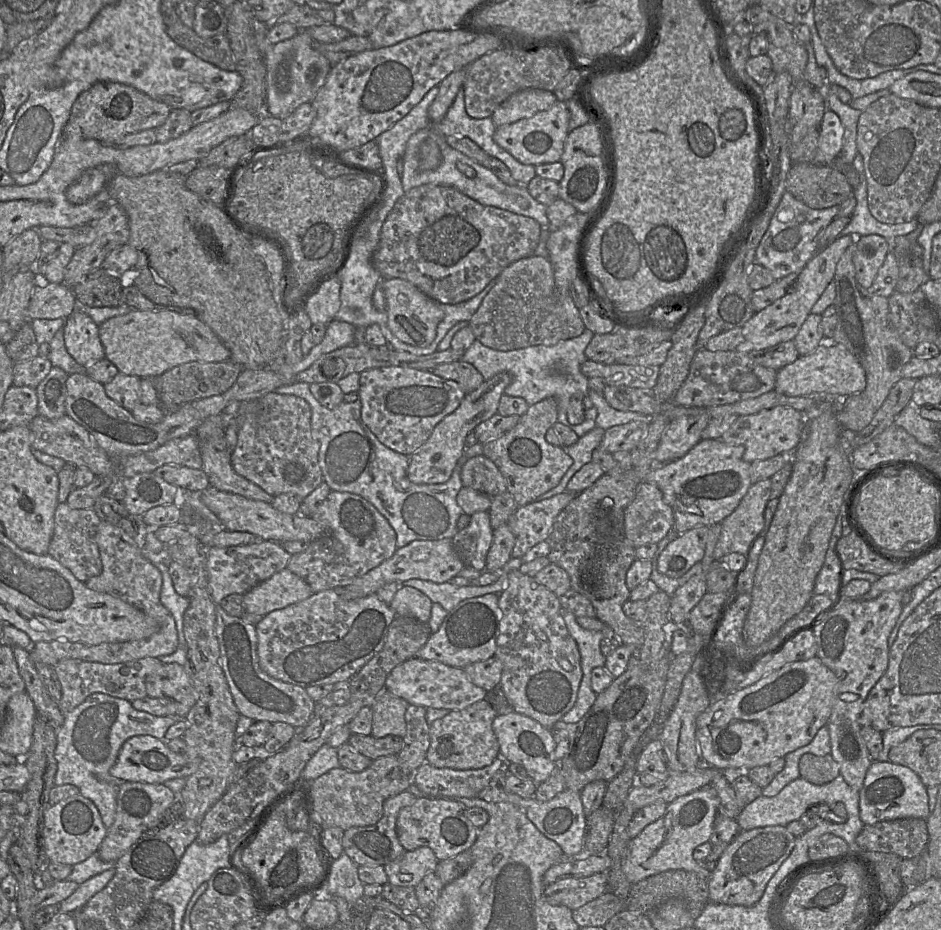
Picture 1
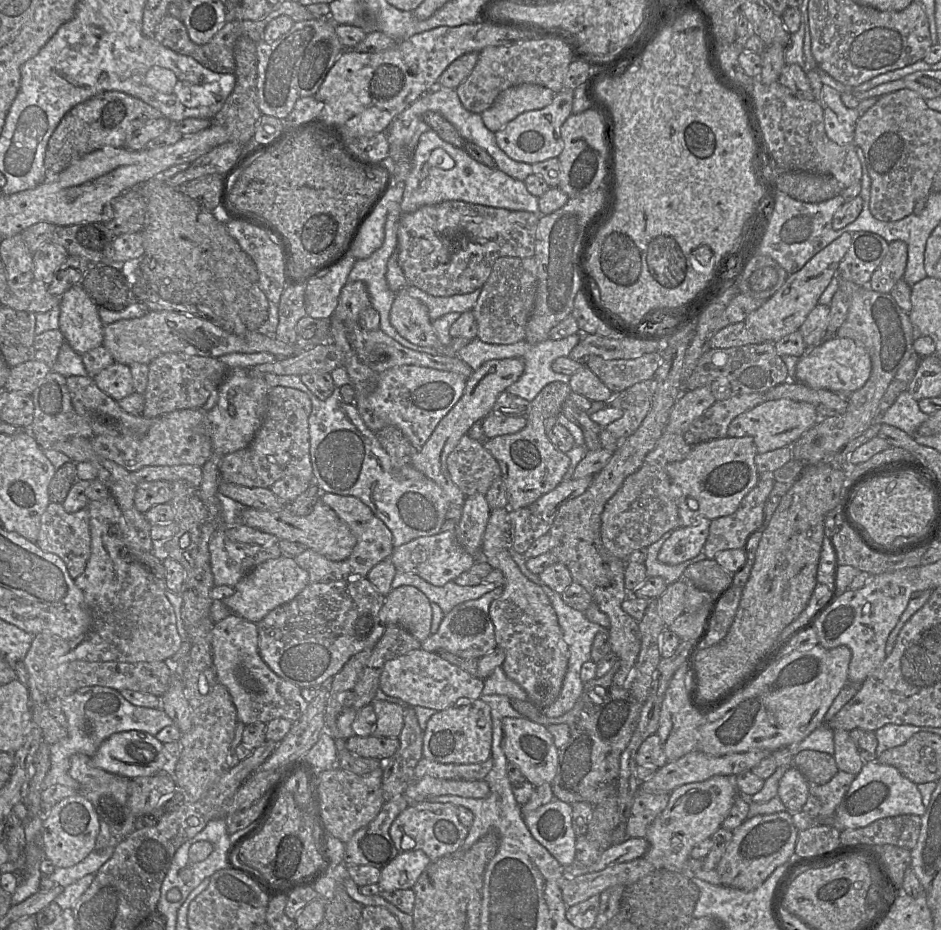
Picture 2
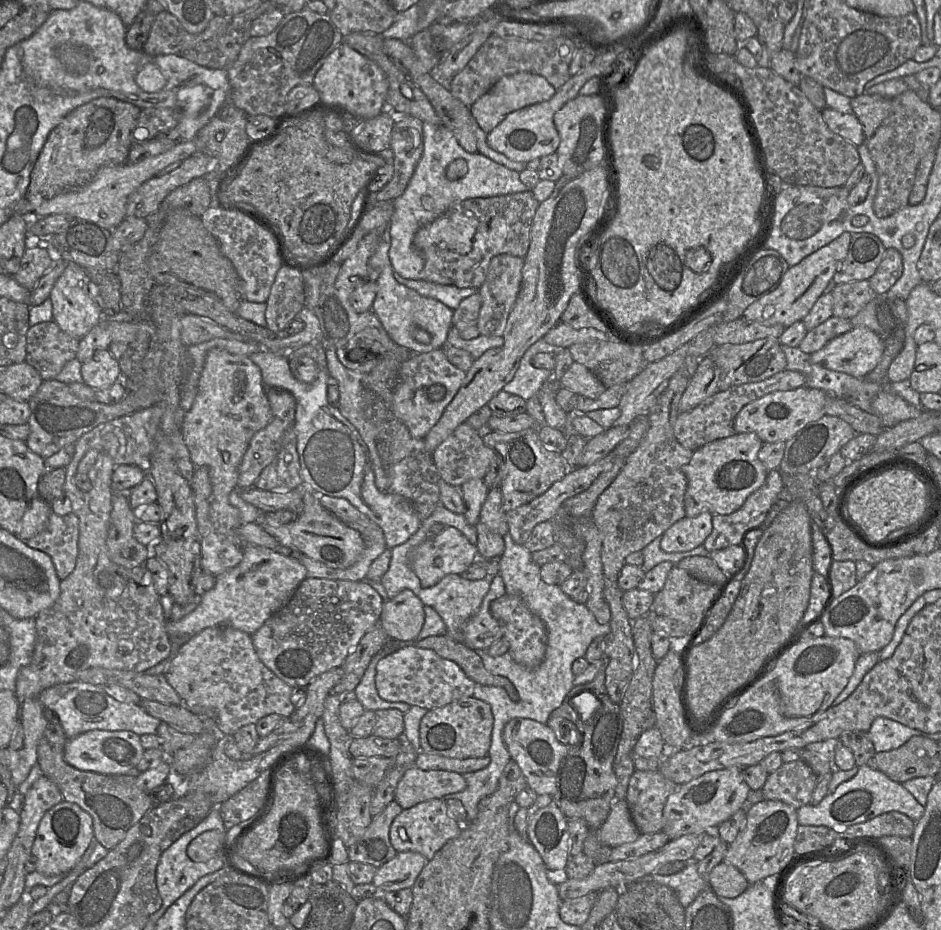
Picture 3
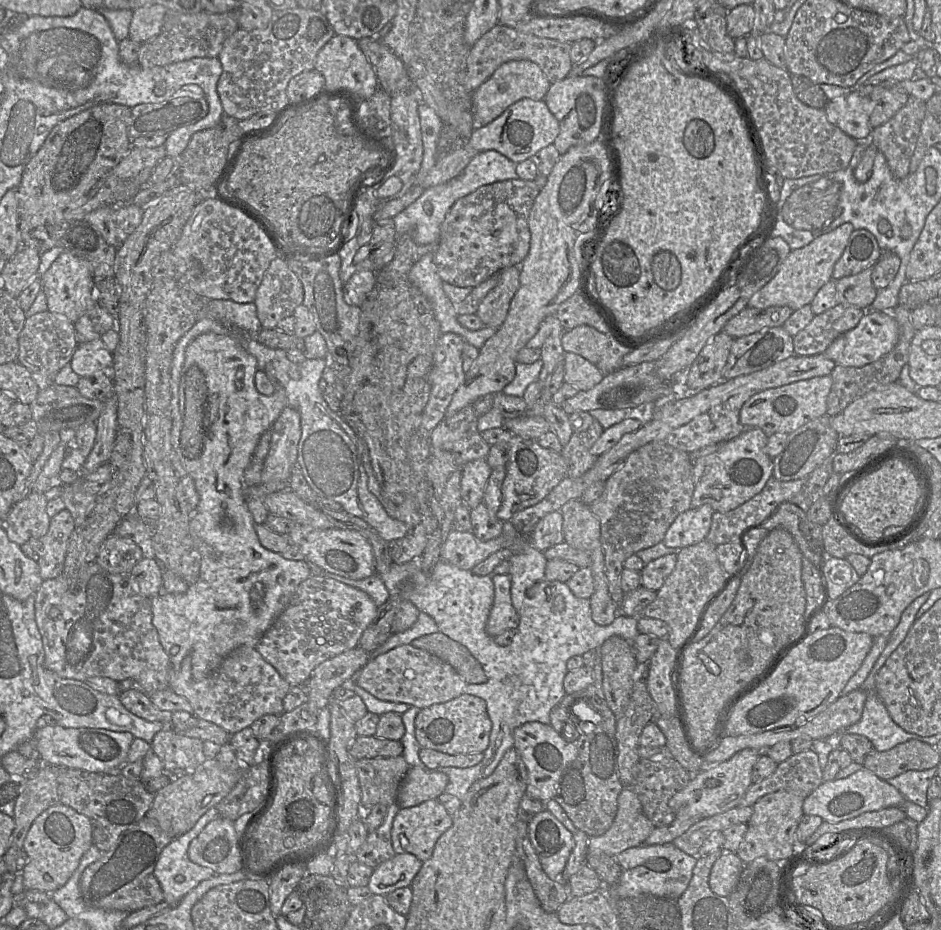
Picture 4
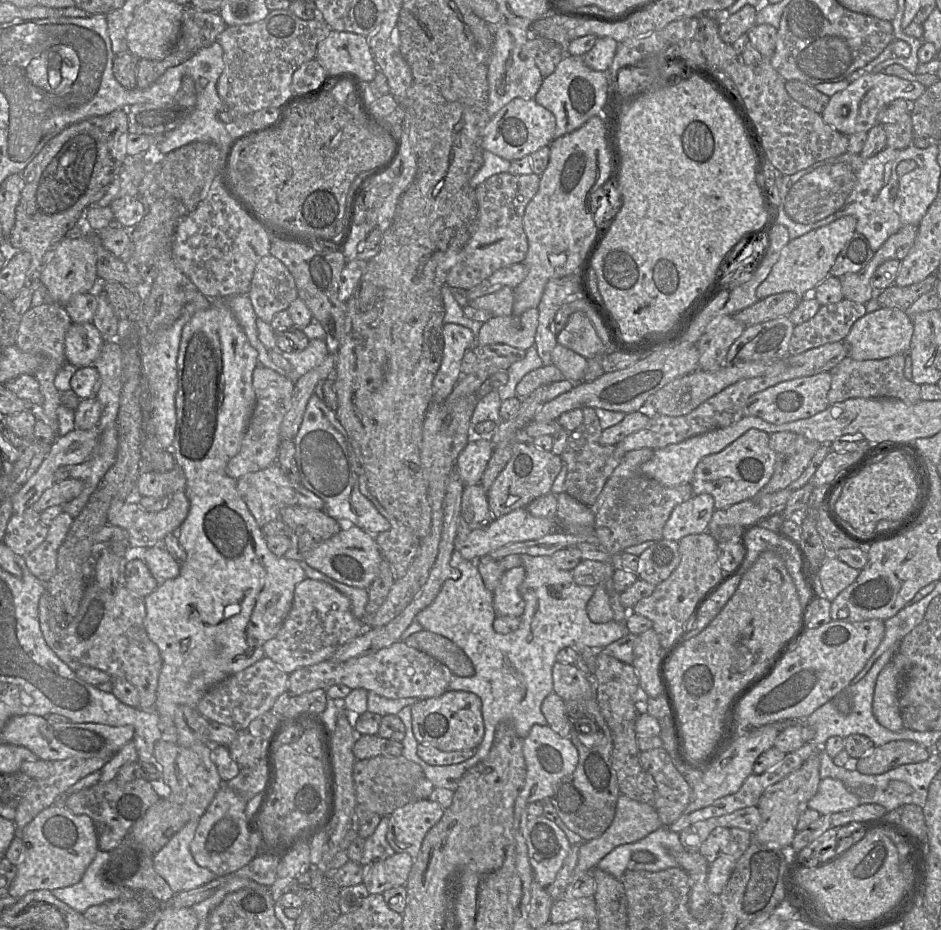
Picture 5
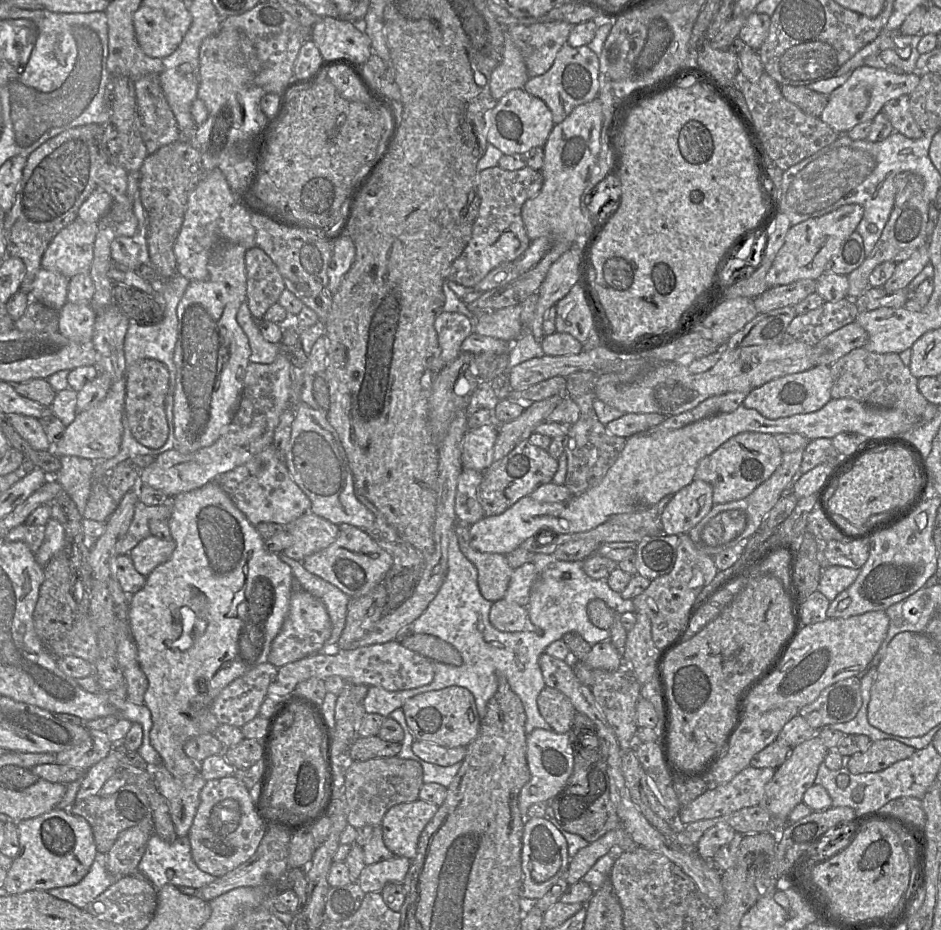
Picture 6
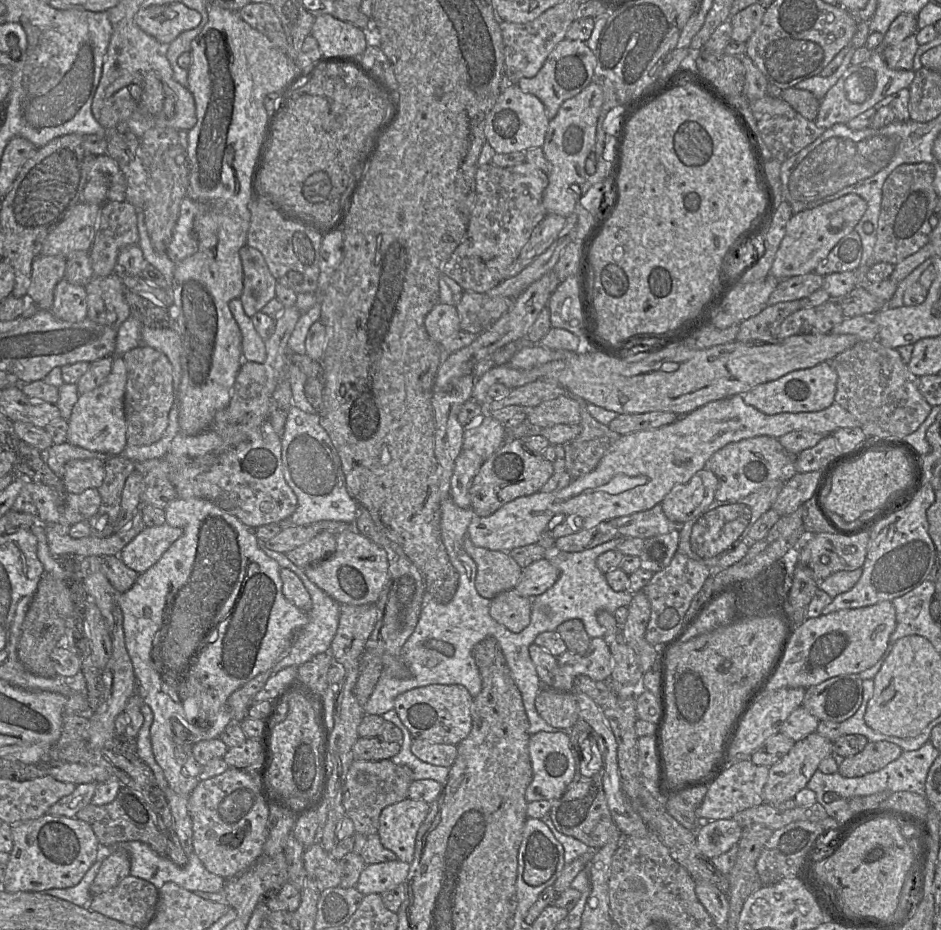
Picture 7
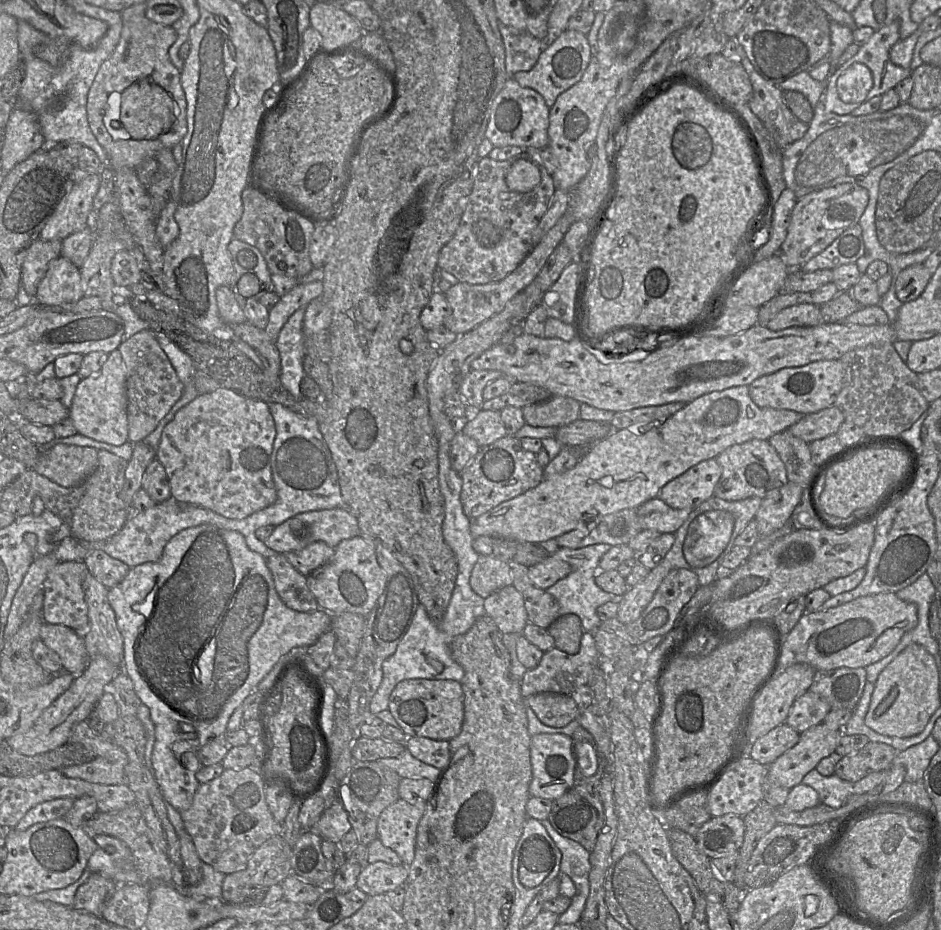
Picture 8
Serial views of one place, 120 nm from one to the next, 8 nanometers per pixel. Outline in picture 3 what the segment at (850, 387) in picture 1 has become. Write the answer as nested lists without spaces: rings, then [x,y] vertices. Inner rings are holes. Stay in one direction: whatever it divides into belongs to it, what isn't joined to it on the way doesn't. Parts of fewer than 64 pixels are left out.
[[[862,326],[835,337],[812,353],[810,360],[829,370],[863,379],[878,365],[883,351],[880,337]]]

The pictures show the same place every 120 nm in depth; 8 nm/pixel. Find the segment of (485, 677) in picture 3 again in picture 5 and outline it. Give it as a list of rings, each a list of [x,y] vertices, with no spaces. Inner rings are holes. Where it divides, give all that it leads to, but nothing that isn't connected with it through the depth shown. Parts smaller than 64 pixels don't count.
[[[421,630],[412,633],[403,642],[446,665],[454,675],[471,677],[475,674],[474,666],[465,652],[440,634]]]

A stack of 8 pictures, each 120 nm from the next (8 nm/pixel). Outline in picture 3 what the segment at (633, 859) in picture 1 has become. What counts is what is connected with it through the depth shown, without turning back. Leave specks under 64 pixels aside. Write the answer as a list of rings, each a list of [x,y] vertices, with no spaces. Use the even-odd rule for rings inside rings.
[[[736,766],[709,771],[679,785],[664,806],[662,831],[670,840],[687,834],[716,833],[716,828],[722,822],[748,805],[750,788],[743,778],[742,771],[743,768]],[[722,861],[709,876],[708,886],[718,897],[736,898],[750,885],[746,877],[735,866]]]

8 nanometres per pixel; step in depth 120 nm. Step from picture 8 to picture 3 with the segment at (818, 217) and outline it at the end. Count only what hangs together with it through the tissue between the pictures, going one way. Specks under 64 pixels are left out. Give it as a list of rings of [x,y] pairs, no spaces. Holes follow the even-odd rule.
[[[844,232],[829,244],[806,256],[786,271],[779,285],[769,294],[749,305],[743,313],[744,318],[766,326],[781,324],[789,327],[802,321],[818,298],[826,292],[839,265],[846,258],[852,233]]]

